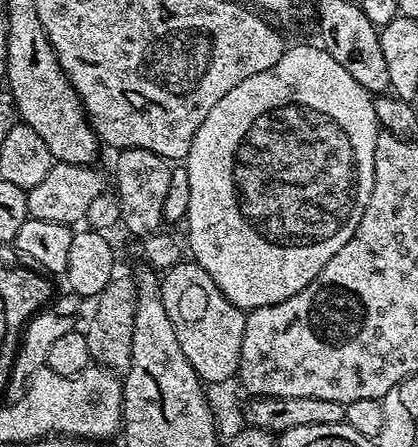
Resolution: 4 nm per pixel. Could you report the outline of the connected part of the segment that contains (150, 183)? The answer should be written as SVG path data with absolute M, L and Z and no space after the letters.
M126 147L116 159L116 190L114 195L120 202L122 227L132 235L147 237L155 235L164 223L166 192L170 186L173 164L150 149Z

